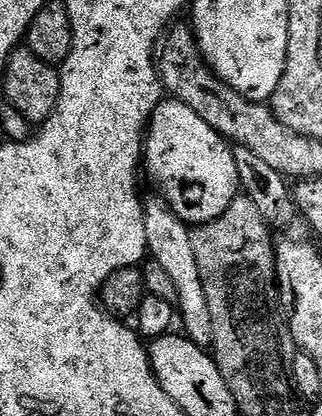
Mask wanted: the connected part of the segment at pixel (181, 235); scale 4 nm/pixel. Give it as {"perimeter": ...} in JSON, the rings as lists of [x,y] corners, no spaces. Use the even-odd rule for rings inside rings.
{"perimeter":[[[163,196],[147,198],[144,201],[144,222],[146,223],[146,243],[151,260],[165,269],[166,275],[174,283],[178,291],[175,304],[180,308],[180,321],[184,324],[183,332],[194,343],[205,347],[212,344],[212,324],[210,323],[210,307],[206,303],[206,294],[202,291],[202,275],[198,275],[197,260],[191,246],[192,229],[177,216],[171,205]]]}

